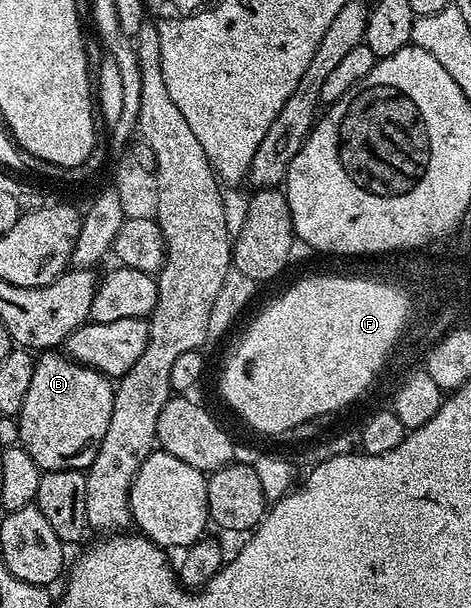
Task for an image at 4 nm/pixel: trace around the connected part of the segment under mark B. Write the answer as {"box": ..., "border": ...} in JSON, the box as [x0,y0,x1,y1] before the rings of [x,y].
{"box":[19,350,114,472],"border":[[[44,350],[36,356],[34,366],[34,379],[30,382],[30,391],[26,394],[26,402],[22,402],[22,410],[19,414],[20,421],[20,444],[28,451],[30,458],[44,472],[50,470],[87,470],[94,462],[94,454],[98,454],[98,446],[102,446],[102,438],[106,438],[106,426],[110,426],[110,410],[114,410],[114,384],[109,377],[102,375],[98,370],[88,368],[84,364],[69,358],[60,350]]]}

